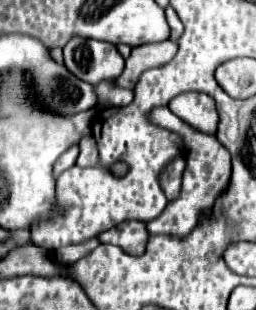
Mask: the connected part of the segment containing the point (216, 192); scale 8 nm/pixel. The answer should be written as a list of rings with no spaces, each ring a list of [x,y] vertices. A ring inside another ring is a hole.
[[[157,107],[155,111],[149,113],[149,117],[151,117],[151,121],[155,121],[155,125],[173,129],[177,135],[183,137],[183,141],[187,145],[187,169],[183,173],[183,189],[181,189],[179,199],[169,203],[157,219],[149,221],[147,229],[151,235],[161,233],[161,235],[173,235],[173,237],[187,237],[195,229],[195,225],[199,221],[199,213],[211,209],[213,203],[225,193],[229,179],[231,179],[231,155],[213,135],[195,131],[185,121],[181,121],[177,115],[173,115],[169,111],[169,107]]]

